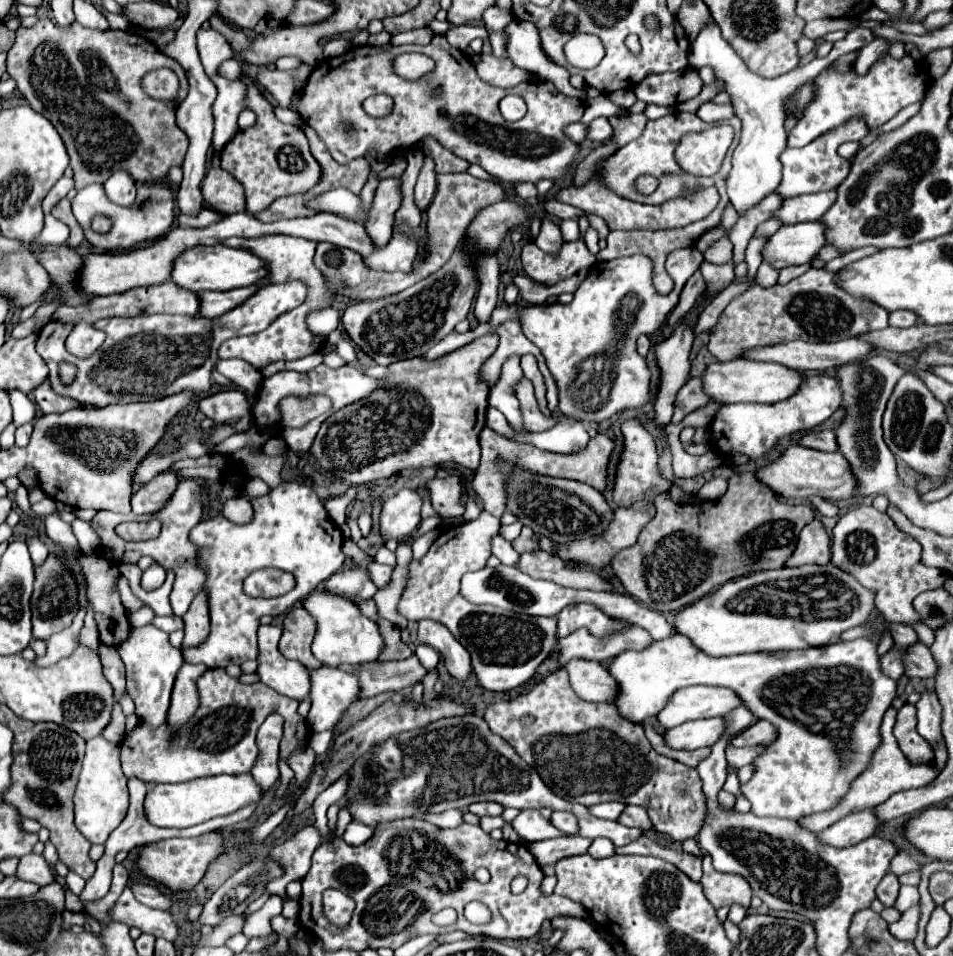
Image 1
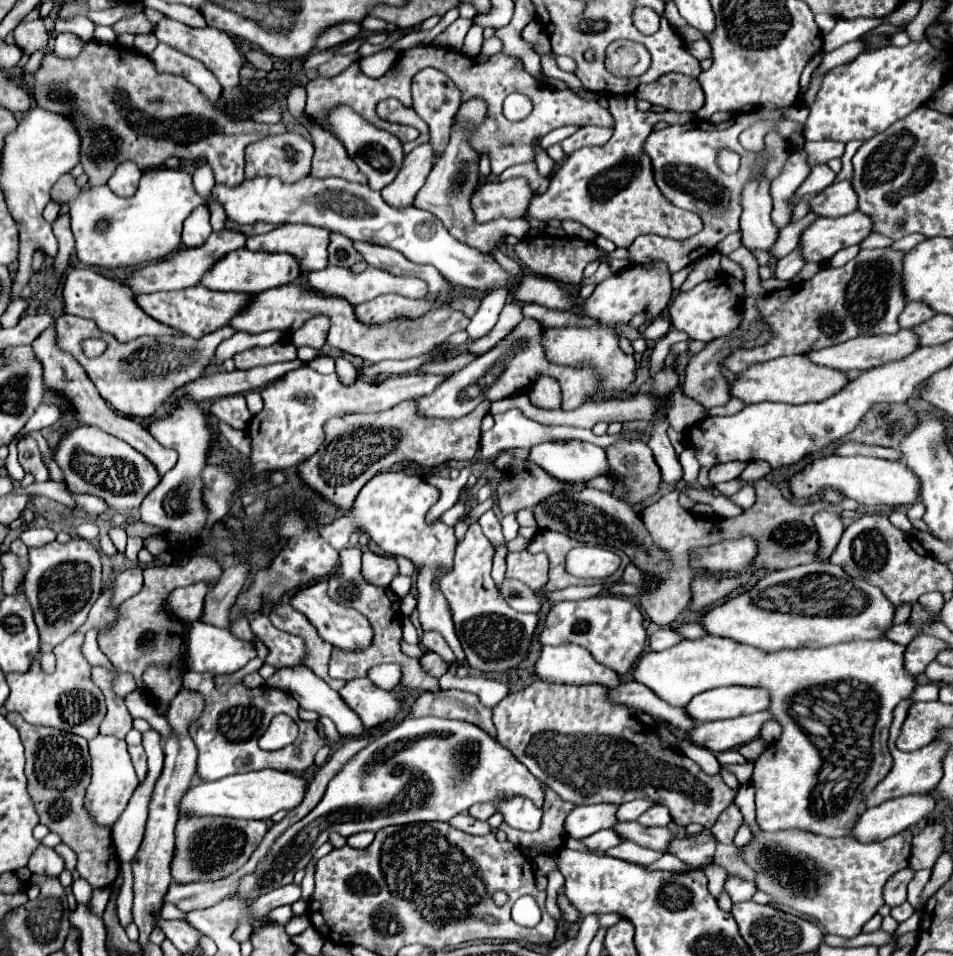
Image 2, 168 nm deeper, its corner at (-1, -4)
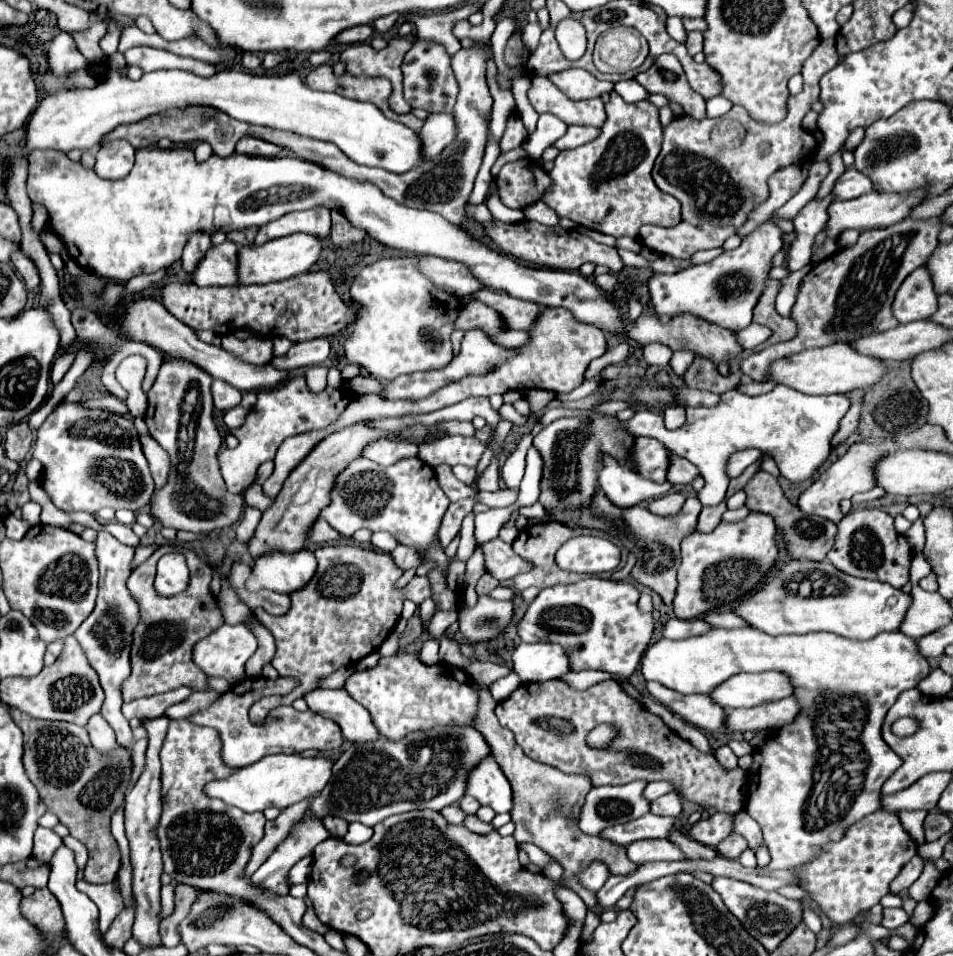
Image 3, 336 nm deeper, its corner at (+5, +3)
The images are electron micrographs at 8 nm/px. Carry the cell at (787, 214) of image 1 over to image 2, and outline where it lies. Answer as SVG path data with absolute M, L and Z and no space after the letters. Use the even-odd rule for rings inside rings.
M851 181L833 183L811 201L811 211L819 213L819 215L829 215L829 217L849 215L857 209L857 199L859 197L857 197Z

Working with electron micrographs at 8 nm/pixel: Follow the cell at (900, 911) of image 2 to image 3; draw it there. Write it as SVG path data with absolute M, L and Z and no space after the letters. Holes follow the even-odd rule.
M885 908L883 910L883 926L885 928L897 928L909 920L907 912L903 908Z

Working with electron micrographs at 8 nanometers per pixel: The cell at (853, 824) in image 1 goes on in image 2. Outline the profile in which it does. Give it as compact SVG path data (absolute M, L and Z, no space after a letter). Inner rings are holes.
M915 793L915 795L897 797L893 801L885 801L877 807L867 809L859 817L851 835L857 835L857 839L861 841L887 839L919 823L933 809L935 809L933 793Z

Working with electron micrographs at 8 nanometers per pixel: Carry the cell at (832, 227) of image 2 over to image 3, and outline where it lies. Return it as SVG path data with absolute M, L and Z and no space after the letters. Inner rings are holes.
M869 192L853 200L833 200L831 206L827 208L829 220L827 220L827 238L839 238L841 232L845 230L871 230L871 228L883 228L901 222L911 208L915 208L921 202L923 192L913 192L913 194L879 194L879 192Z

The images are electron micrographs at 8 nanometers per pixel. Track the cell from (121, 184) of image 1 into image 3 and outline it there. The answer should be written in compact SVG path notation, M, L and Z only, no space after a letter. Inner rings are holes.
M127 140L107 142L99 148L93 170L107 180L121 180L131 172L136 151L137 149L133 148Z

